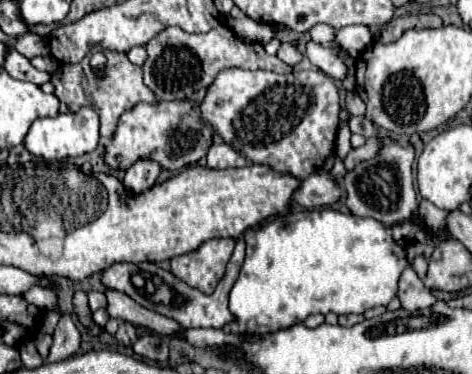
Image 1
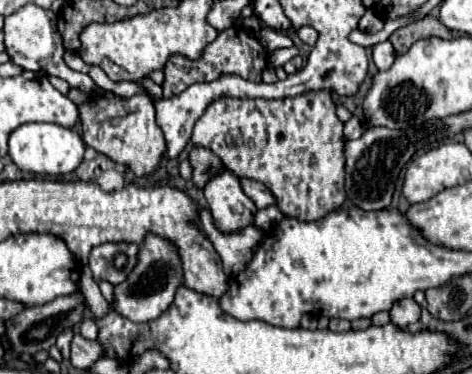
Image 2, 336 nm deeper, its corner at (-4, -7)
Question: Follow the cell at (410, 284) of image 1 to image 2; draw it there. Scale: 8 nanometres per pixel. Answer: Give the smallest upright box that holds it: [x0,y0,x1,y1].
[389,297,421,327]

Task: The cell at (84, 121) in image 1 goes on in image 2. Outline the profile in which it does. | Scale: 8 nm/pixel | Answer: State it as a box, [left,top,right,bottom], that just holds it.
[9,123,85,175]

